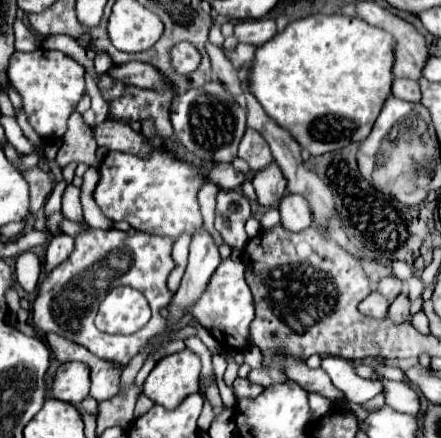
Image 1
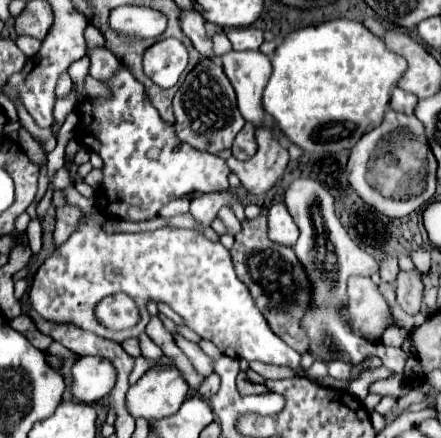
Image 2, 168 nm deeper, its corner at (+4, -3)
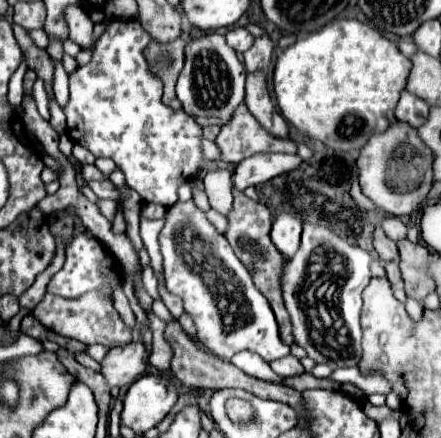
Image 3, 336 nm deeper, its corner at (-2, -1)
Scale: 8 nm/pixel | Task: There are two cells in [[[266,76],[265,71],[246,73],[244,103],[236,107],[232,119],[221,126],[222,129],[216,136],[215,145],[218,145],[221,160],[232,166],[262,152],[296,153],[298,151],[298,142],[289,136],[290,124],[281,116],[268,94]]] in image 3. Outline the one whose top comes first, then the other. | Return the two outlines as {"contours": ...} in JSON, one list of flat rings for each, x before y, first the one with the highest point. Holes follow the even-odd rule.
{"contours":[[[265,71,246,73,244,103,264,130,277,138,288,139,291,126,268,94,266,76]],[[245,103,236,107,232,119,221,128,216,136,215,145,218,145,221,160,232,166,262,152,296,153,298,151,298,142,295,140,290,137,277,138,264,130]]]}

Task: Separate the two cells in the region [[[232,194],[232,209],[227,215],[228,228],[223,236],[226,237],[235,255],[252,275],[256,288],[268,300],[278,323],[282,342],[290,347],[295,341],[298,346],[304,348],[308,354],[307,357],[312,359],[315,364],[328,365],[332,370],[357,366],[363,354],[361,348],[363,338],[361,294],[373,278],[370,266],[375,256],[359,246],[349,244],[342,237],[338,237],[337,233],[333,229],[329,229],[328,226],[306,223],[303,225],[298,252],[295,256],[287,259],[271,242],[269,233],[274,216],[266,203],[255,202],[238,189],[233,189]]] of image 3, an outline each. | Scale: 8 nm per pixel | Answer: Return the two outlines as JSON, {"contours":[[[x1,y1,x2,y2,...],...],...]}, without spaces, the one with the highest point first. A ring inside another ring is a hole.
{"contours":[[[233,189,232,194,232,209,227,215,228,228,223,236,226,237,235,255,238,256,238,259,252,275,256,288,268,300,278,323,280,339,290,347,293,343,291,323,288,311,285,310,281,289,282,267,285,267,287,258,282,256,281,252,272,244,269,236,274,216,266,206,266,203,255,202,255,200,251,200,243,191,238,189]],[[306,223,303,225,301,243,296,255,287,259,282,267,281,289,285,310,288,311,291,323,293,341,302,346,315,364,328,365,332,370,357,366,362,358,361,340,361,308,362,291,373,278,370,271,375,256,368,251,349,244,347,240,338,237,333,229,325,225]]]}

